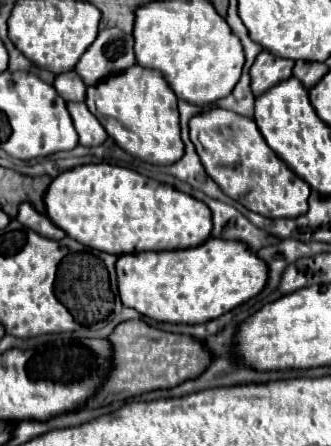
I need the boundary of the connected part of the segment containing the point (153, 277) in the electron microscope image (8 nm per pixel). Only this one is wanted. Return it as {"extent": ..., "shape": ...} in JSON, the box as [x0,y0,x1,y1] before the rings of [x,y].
{"extent":[117,238,269,324],"shape":[[[207,238],[203,244],[185,250],[119,256],[117,276],[125,306],[159,322],[199,324],[219,318],[257,296],[267,284],[269,270],[245,242]]]}

